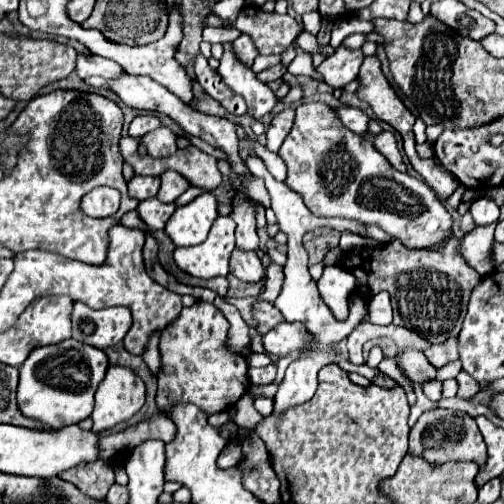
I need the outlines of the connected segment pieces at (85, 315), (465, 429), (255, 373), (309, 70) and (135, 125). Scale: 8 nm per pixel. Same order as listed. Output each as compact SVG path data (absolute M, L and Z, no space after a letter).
M74 303L72 337L80 343L106 349L118 345L132 325L132 315L124 307L90 309L84 303Z
M432 409L418 417L410 431L410 451L428 463L440 465L446 461L474 461L480 467L486 463L486 443L470 415L454 413L448 409Z
M270 363L268 367L262 367L262 369L250 367L248 369L248 375L250 375L250 383L254 383L254 385L268 385L276 377L276 365Z
M309 54L297 55L287 68L295 76L305 75L321 82L321 74L312 67Z
M138 115L134 117L134 121L130 123L130 137L134 139L140 139L144 137L148 131L154 131L160 127L160 121L152 115Z

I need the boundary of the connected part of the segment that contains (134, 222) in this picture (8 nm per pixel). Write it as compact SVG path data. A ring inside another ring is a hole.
M130 211L128 215L124 215L122 217L122 225L134 227L134 229L142 229L144 233L148 233L148 227L144 227L144 221L140 219L140 215L136 215L136 211Z

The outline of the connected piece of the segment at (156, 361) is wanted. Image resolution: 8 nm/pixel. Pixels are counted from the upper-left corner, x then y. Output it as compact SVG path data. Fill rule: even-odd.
M154 335L154 337L150 339L150 345L148 345L148 349L144 351L144 355L142 355L152 375L156 375L156 373L158 373L158 369L160 369L160 353L158 353L158 337L160 337L160 335Z

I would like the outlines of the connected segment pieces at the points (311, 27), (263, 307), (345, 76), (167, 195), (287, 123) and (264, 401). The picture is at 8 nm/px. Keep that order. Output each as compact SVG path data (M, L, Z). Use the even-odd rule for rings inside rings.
M310 11L310 13L302 15L302 23L304 23L304 27L308 27L308 33L318 33L320 21L322 21L322 17L318 11Z
M258 301L254 305L254 317L258 321L258 333L260 335L264 335L266 331L270 331L272 327L276 327L278 323L284 321L280 311L272 303L266 303L266 301Z
M340 45L338 51L320 65L320 71L328 85L332 85L334 89L338 89L338 87L342 89L346 83L350 83L358 77L358 69L360 69L362 61L364 61L362 51L352 51L348 47Z
M164 171L160 179L162 179L162 187L158 191L158 199L164 203L174 203L190 187L188 179L176 171Z
M290 107L290 109L280 111L280 113L272 119L272 123L270 123L268 131L266 131L266 137L268 137L266 147L276 153L276 151L280 149L282 141L286 139L286 135L290 133L292 125L294 125L294 109Z
M259 397L254 400L255 409L263 416L267 417L273 411L274 400L268 397Z

